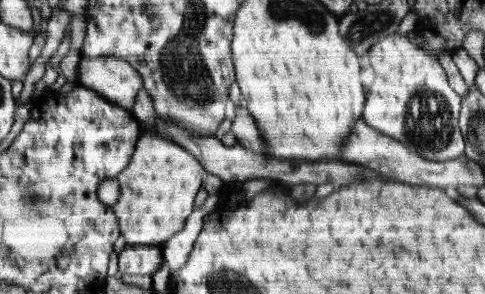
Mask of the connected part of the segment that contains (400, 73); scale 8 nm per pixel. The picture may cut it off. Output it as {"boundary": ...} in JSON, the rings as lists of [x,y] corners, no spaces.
{"boundary":[[[398,33],[380,39],[368,54],[376,78],[366,97],[365,122],[430,161],[454,160],[464,155],[466,138],[458,119],[460,97],[448,85],[446,73],[434,56]]]}

